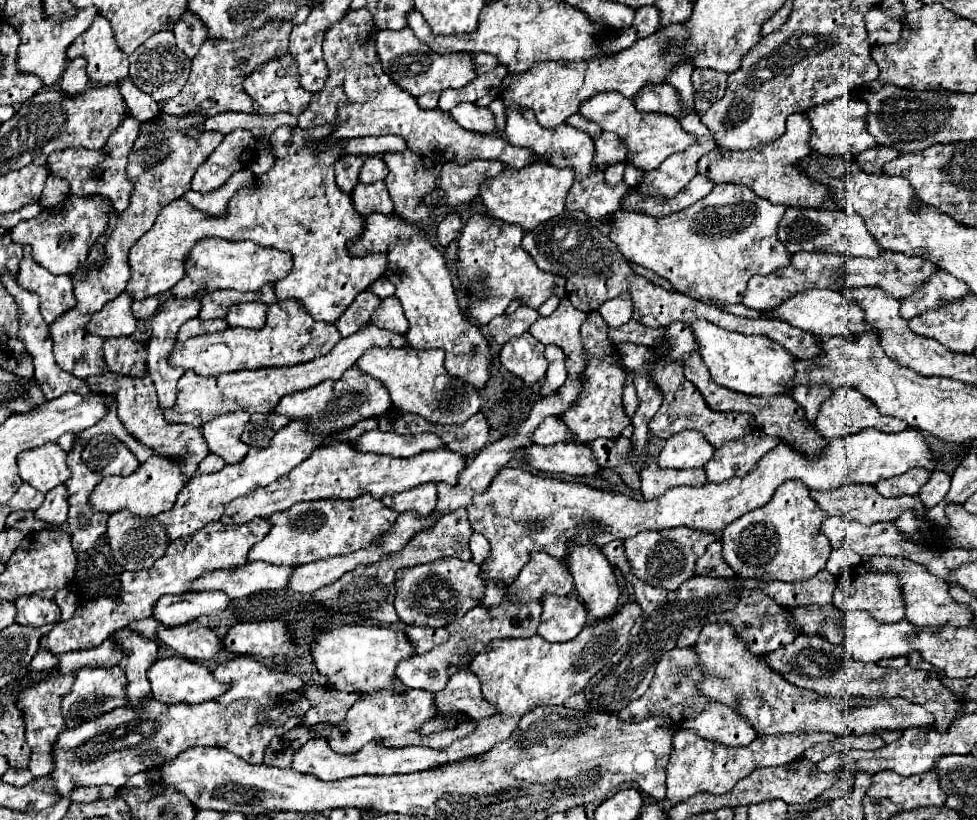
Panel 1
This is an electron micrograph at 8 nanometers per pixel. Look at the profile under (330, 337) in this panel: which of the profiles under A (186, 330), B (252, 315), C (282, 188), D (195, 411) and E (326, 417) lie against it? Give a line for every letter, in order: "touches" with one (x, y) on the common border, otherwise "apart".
A: touches (202, 335)
B: touches (253, 329)
C: touches (306, 311)
D: touches (264, 367)
E: apart

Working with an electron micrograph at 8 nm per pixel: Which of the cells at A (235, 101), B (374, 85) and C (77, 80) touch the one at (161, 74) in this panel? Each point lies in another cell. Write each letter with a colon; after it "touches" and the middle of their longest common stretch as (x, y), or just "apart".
A: touches (183, 85)
B: apart
C: apart

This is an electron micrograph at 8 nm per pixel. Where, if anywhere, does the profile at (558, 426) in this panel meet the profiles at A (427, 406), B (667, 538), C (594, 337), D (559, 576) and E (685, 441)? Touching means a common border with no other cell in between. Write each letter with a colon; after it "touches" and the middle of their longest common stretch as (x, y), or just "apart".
A: apart
B: apart
C: touches (569, 428)
D: apart
E: apart

